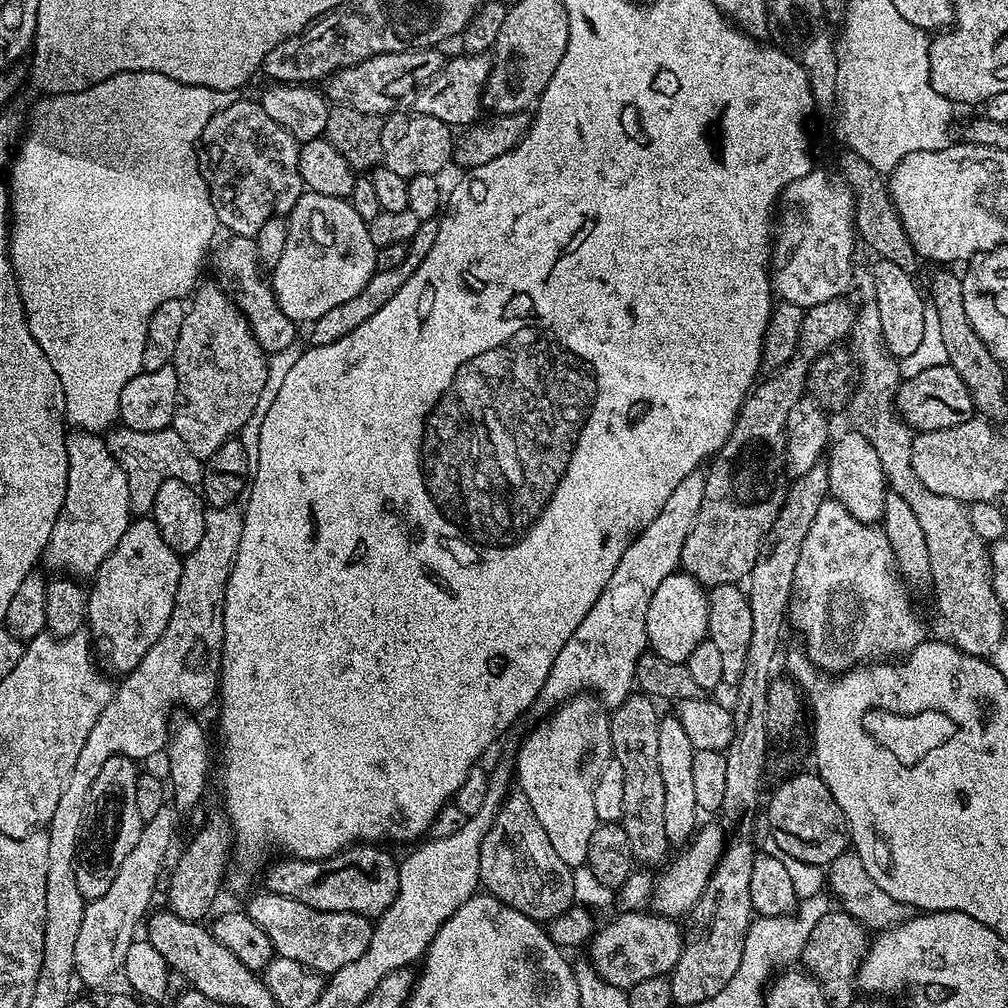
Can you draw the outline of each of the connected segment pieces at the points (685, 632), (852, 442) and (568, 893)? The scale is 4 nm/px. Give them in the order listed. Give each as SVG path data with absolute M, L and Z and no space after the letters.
M677 570L662 581L662 586L654 590L654 598L650 598L650 606L646 609L646 634L648 648L666 658L668 664L683 664L708 634L708 593L706 588L683 570Z
M847 430L840 437L831 441L826 452L828 465L828 491L840 501L858 522L879 525L884 518L884 498L887 492L882 474L882 461L878 454L862 434Z
M519 790L509 791L504 798L504 805L494 818L492 828L486 838L482 838L480 882L487 895L497 896L506 906L526 914L531 920L549 922L573 907L576 895L572 873L573 869L569 868L566 862L562 862L562 858L558 858L554 851L554 846L550 846L550 838L546 838L546 830L542 830L542 822L538 822L526 794Z

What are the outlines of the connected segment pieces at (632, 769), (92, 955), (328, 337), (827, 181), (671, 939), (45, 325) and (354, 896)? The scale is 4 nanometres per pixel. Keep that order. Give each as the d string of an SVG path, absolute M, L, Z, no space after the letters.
M633 694L627 696L617 708L611 709L608 721L612 755L618 766L622 766L622 778L626 778L622 797L622 823L626 838L630 838L632 859L640 866L660 863L663 865L669 859L670 851L666 838L666 817L662 814L664 787L658 767L658 726L661 717L656 716L655 707L657 708L657 705L651 696Z
M165 806L158 810L155 818L143 821L138 843L134 845L134 850L130 850L130 854L126 854L126 859L122 861L122 867L118 869L118 875L107 888L106 894L85 903L82 926L78 929L78 942L74 946L79 983L81 980L84 984L104 984L115 972L117 975L123 969L124 959L134 946L132 935L136 932L136 920L143 921L146 913L153 907L152 895L156 892L160 871L163 870L164 863L165 868L169 863L168 851L176 836L176 819L177 813Z
M421 219L418 230L407 243L403 262L393 269L376 271L370 278L370 282L366 282L366 286L362 286L362 290L358 290L358 294L354 294L354 298L349 298L347 302L334 306L334 310L326 310L326 314L322 314L322 318L311 321L311 343L317 345L338 342L338 338L346 338L346 334L350 334L350 330L358 330L358 326L362 326L362 322L366 322L366 318L378 314L378 310L382 310L382 306L386 306L386 302L390 302L390 298L394 298L394 294L398 294L398 290L402 290L406 278L410 278L410 274L414 274L414 270L418 270L422 258L426 258L426 254L430 254L430 246L434 246L434 238L438 238L439 229L439 219Z
M819 170L808 172L802 178L791 180L781 192L778 201L778 227L770 249L772 287L780 300L794 302L794 306L802 309L818 306L818 302L839 300L850 288L854 263L852 255L856 252L856 244L858 248L854 227L854 201L852 192L843 179L833 176Z
M644 910L621 912L614 916L609 924L601 923L595 929L586 948L587 959L598 975L610 982L610 986L625 990L655 976L667 977L682 954L684 934L681 925L676 925L679 923L675 919L649 914Z
M123 72L81 92L48 94L40 99L44 100L37 102L32 117L26 120L26 135L15 149L6 172L10 205L8 257L12 260L30 334L34 334L34 342L42 346L42 354L46 354L50 366L54 366L54 374L58 374L58 382L62 382L67 423L71 427L73 424L73 429L100 434L119 421L122 386L126 386L126 382L130 382L130 378L134 378L144 367L144 346L150 314L154 314L162 302L184 300L197 287L196 275L200 272L203 258L205 261L213 247L212 239L218 233L214 202L200 173L200 163L196 161L200 135L212 115L233 104L238 96L236 92L219 92L213 88L183 84L174 78L166 78L166 74Z
M357 842L351 848L344 849L337 856L329 860L298 860L295 858L280 858L277 864L267 865L268 873L264 876L263 887L274 894L293 896L298 902L310 906L314 910L326 910L327 912L353 912L359 916L378 918L388 909L390 902L398 894L398 874L400 865L397 857L383 852L383 847L372 842Z

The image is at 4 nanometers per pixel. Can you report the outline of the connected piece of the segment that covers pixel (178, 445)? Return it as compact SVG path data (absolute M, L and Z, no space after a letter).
M116 426L107 433L106 443L126 474L133 513L151 513L154 498L158 498L158 486L162 486L162 482L181 480L196 486L203 481L205 465L198 458L194 458L194 454L190 454L186 442L182 442L182 438L178 438L178 434L172 428L143 432Z

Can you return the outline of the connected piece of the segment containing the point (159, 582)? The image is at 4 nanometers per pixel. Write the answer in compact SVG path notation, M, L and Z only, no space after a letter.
M136 518L128 525L126 534L118 541L118 546L110 550L106 562L91 577L88 593L87 627L92 627L91 635L104 643L104 652L108 655L108 664L119 674L127 674L150 654L150 646L162 638L162 630L166 630L166 622L170 622L170 614L174 610L174 598L178 594L178 582L182 578L184 565L180 553L166 546L166 538L162 538L162 530L151 518Z

